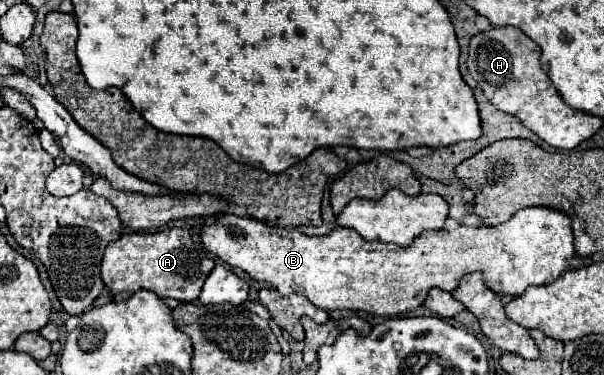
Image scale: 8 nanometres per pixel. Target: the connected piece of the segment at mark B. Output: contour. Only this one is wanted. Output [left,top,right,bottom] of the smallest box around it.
[199,207,575,317]

